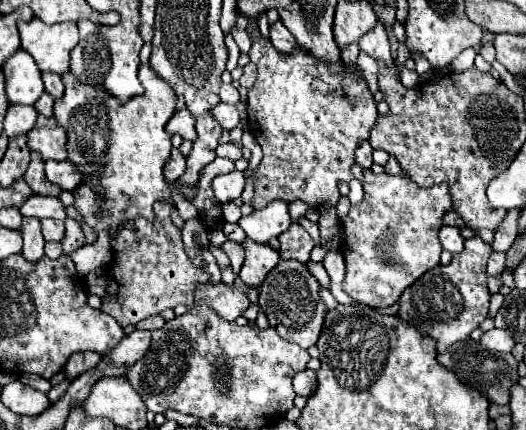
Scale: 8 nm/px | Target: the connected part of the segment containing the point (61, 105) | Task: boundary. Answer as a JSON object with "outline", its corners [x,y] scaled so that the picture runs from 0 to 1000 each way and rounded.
{"outline":[[[270,147],[262,174],[274,216],[240,240],[228,240],[224,226],[202,216],[194,202],[141,188],[133,160],[118,174],[125,212],[103,240],[103,272],[129,309],[129,374],[144,379],[160,407],[160,426],[137,449],[144,486],[175,533],[209,528],[209,537],[221,542],[236,514],[255,505],[289,514],[289,477],[300,463],[327,472],[323,430],[312,416],[308,388],[327,347],[323,309],[316,309],[312,291],[335,258],[335,216],[316,188],[304,188],[285,147]]]}

